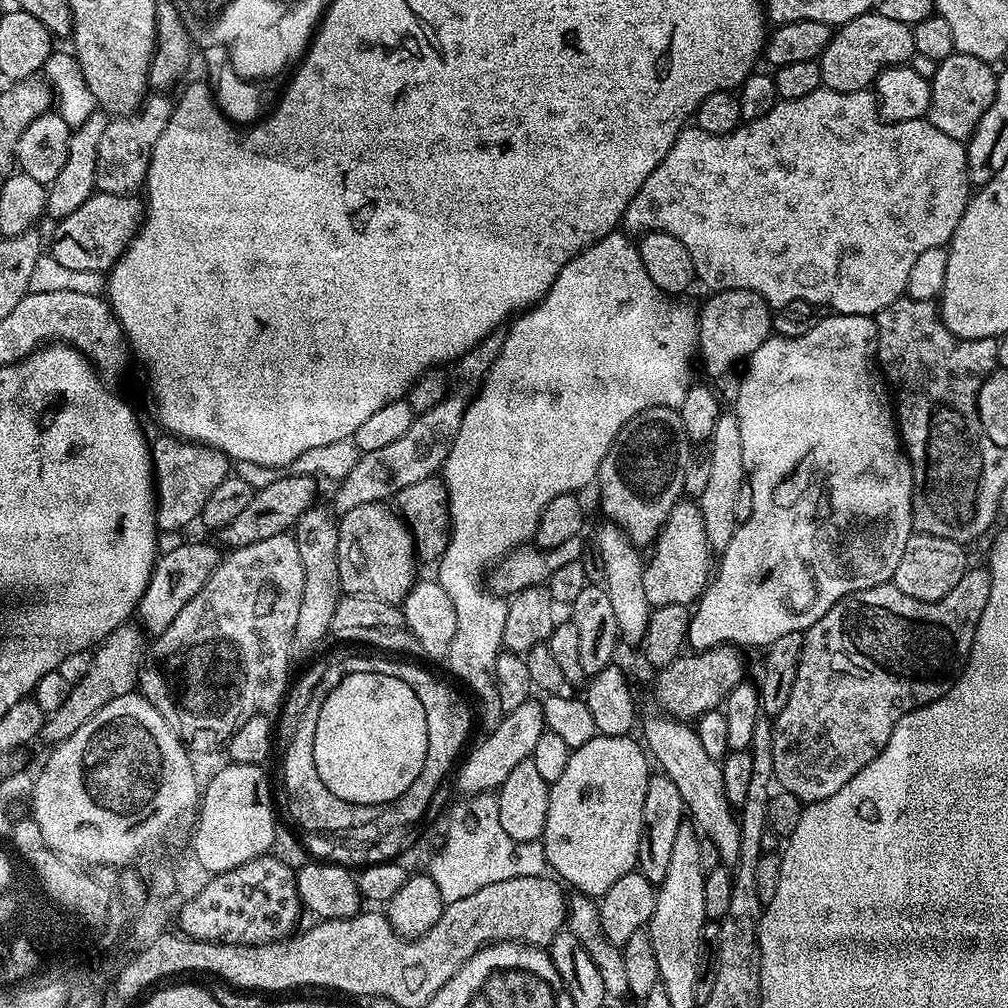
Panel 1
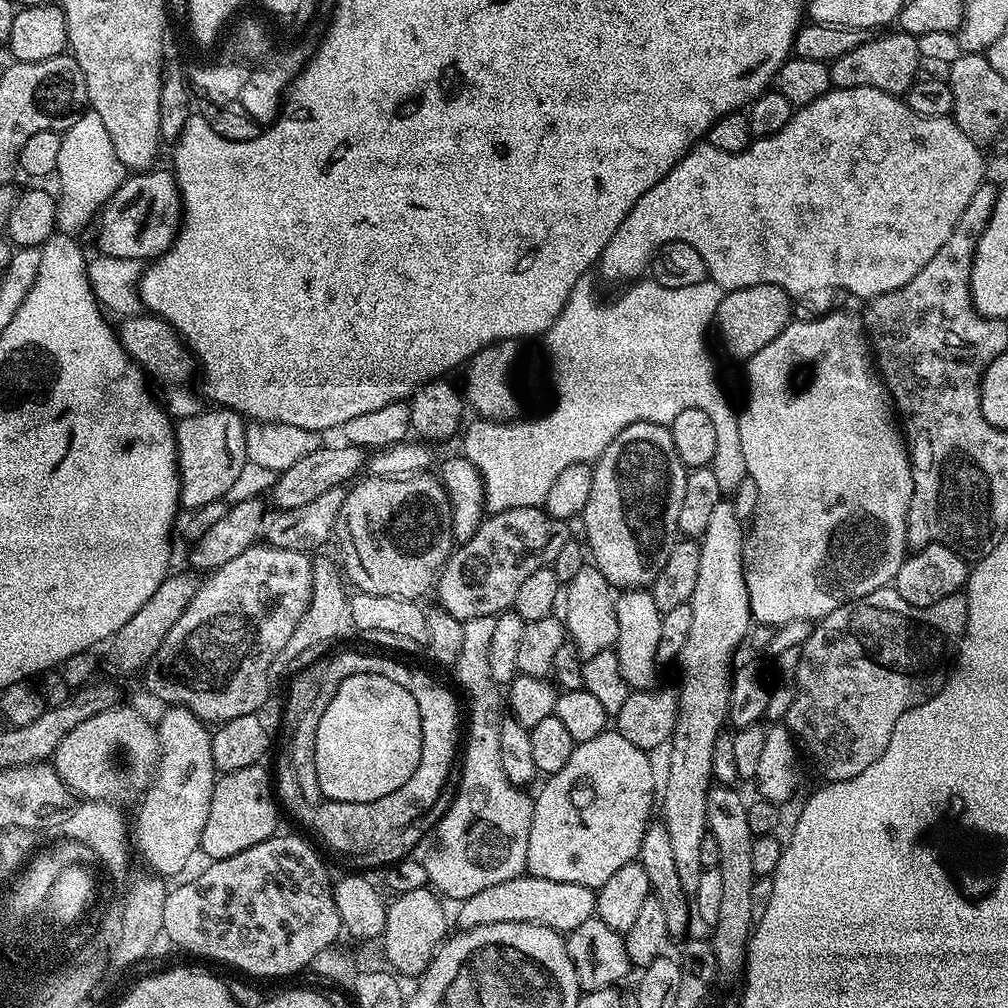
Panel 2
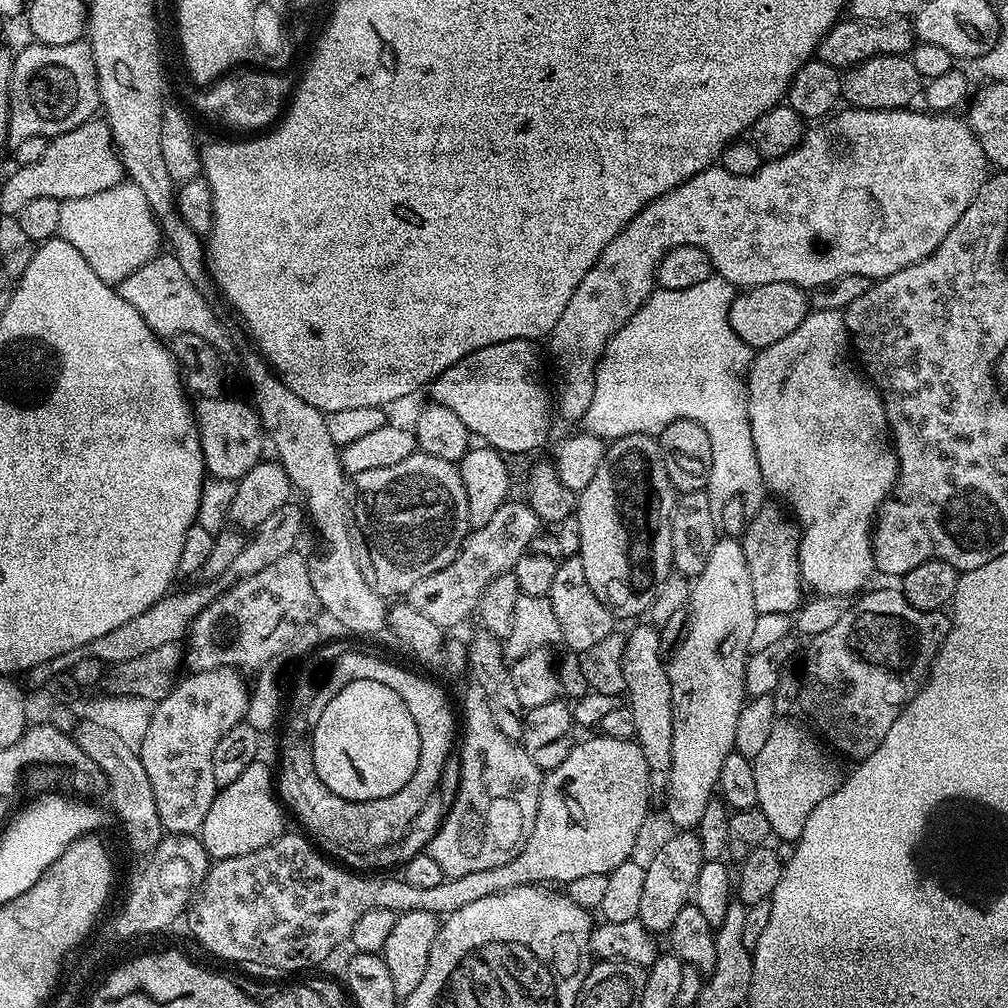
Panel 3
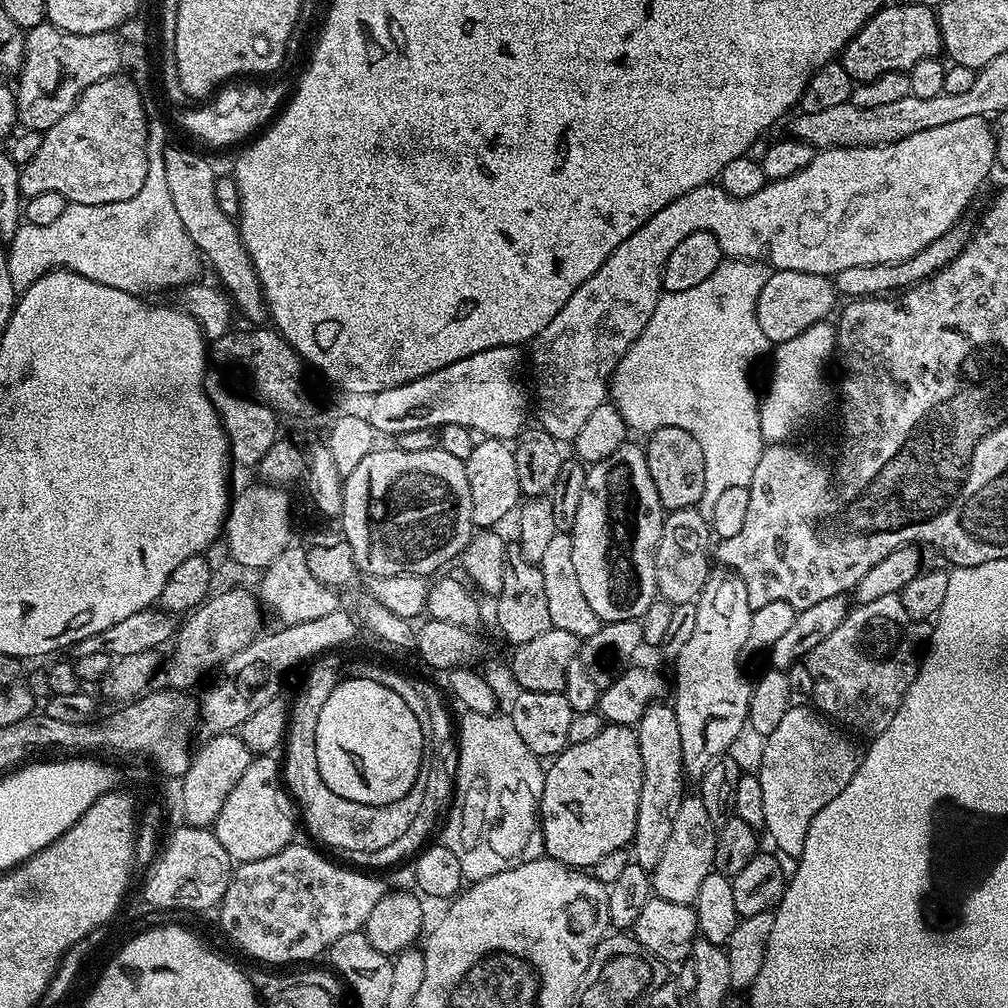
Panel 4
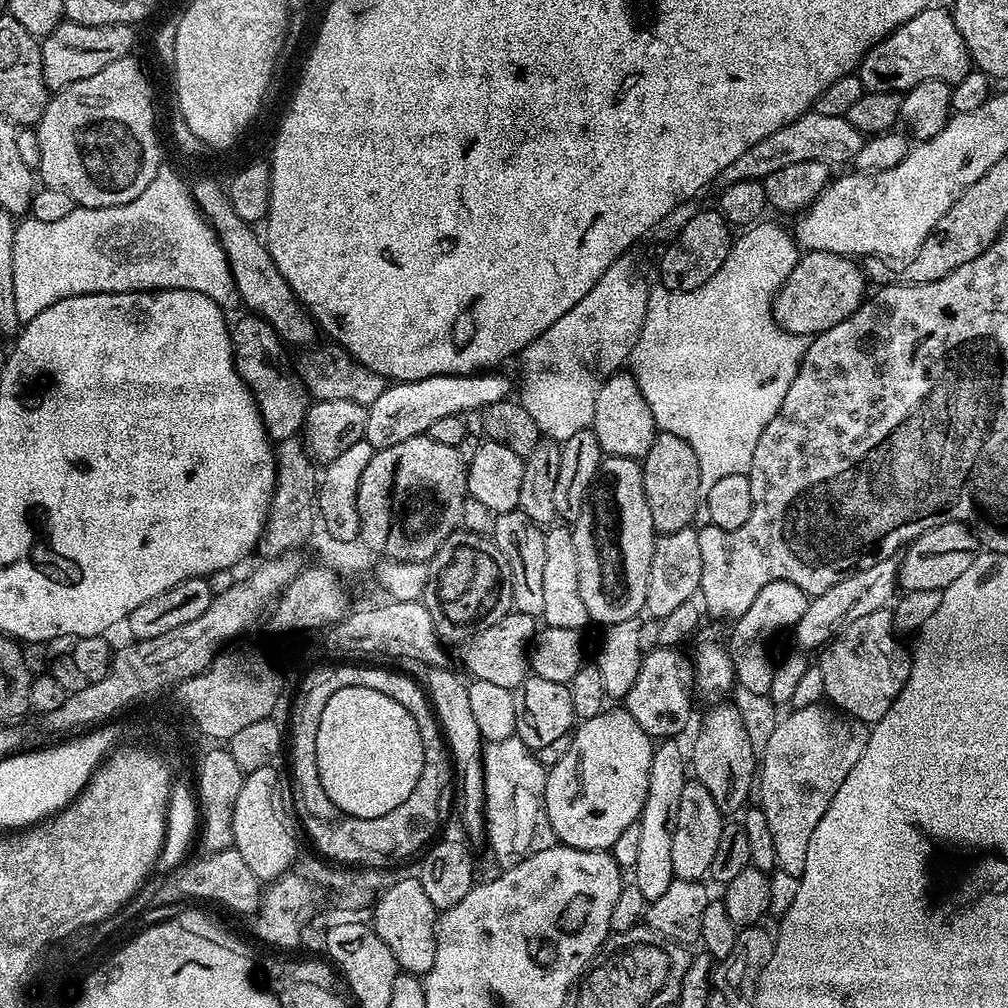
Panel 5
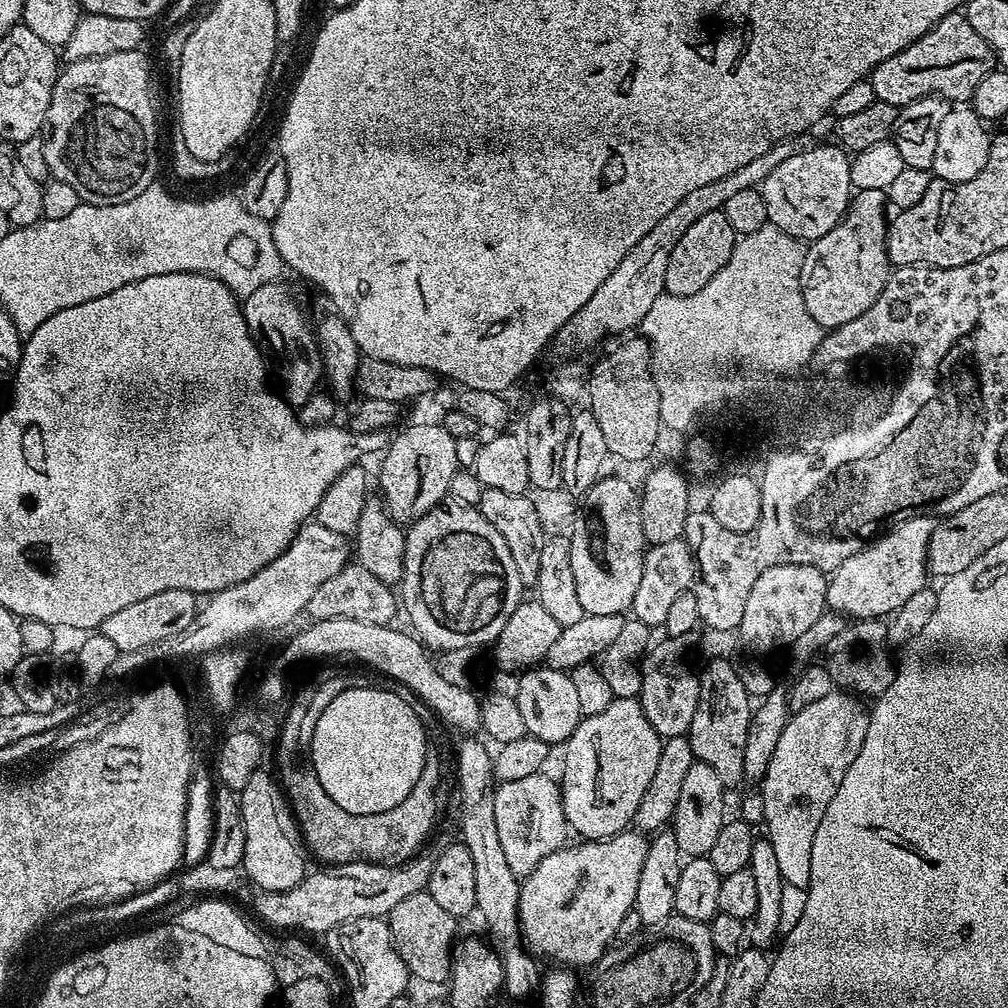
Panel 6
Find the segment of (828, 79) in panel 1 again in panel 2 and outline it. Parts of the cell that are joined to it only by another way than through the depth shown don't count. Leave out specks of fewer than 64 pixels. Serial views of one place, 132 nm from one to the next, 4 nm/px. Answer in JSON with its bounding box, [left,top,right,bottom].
[830,30,922,97]

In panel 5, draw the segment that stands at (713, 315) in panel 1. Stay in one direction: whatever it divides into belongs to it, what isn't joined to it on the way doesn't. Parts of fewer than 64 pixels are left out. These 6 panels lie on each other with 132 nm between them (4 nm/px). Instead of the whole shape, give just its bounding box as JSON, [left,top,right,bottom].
[772,252,866,336]

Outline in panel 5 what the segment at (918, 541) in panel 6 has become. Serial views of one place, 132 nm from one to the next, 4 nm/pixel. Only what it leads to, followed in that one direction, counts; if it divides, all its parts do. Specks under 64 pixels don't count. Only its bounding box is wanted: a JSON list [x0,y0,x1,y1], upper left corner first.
[794,559,898,650]

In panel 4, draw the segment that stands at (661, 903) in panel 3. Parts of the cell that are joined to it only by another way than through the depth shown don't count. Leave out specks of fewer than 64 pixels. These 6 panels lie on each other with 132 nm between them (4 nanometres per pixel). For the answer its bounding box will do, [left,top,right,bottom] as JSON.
[651,795,717,905]

